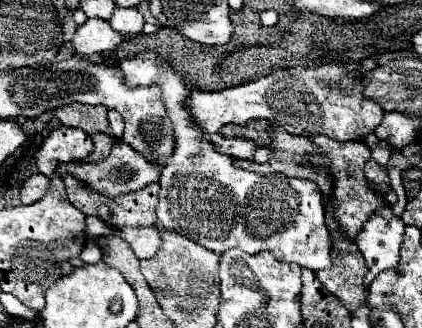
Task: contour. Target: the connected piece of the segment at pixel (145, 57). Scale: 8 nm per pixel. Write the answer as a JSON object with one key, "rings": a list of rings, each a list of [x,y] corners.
{"rings":[[[138,53],[138,57],[132,57],[130,61],[122,61],[118,67],[122,69],[124,81],[130,89],[160,85],[162,103],[166,107],[166,115],[172,121],[176,135],[174,155],[170,159],[170,165],[166,165],[166,169],[160,175],[160,191],[158,191],[158,207],[156,207],[156,215],[160,221],[158,227],[178,233],[186,239],[192,239],[198,245],[218,255],[222,255],[232,247],[238,247],[246,253],[258,253],[268,249],[278,261],[298,263],[300,267],[306,267],[310,271],[332,267],[332,253],[330,253],[332,241],[324,223],[324,195],[312,181],[286,177],[284,173],[258,175],[238,167],[234,157],[214,151],[214,143],[210,141],[210,137],[190,117],[190,107],[188,107],[190,89],[184,85],[184,81],[178,75],[174,75],[174,71],[170,69],[170,65],[166,65],[166,61],[156,57],[156,53]]]}

